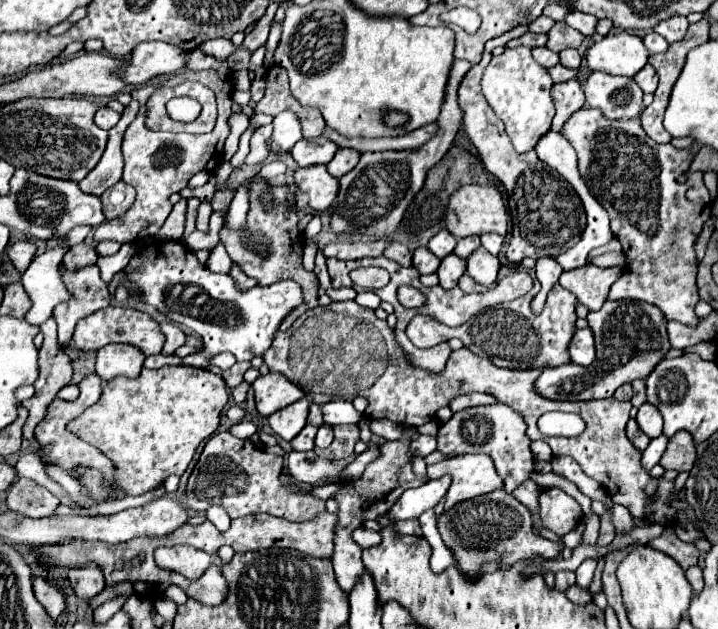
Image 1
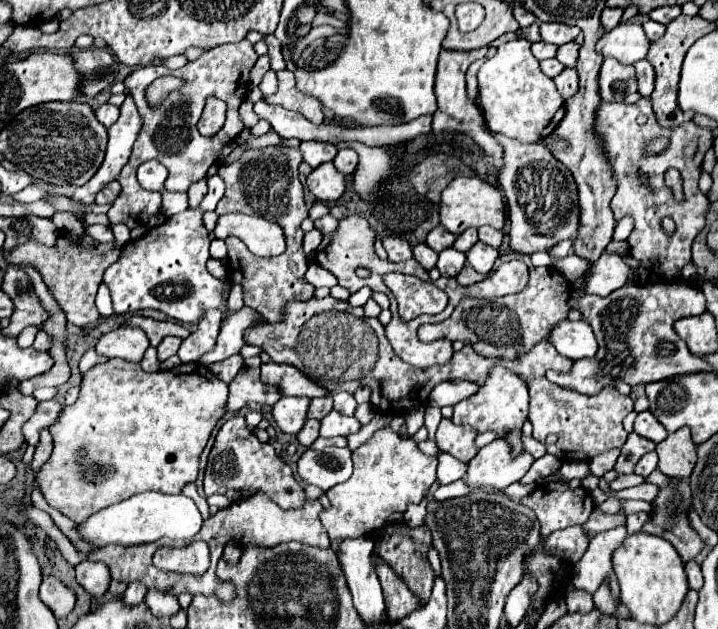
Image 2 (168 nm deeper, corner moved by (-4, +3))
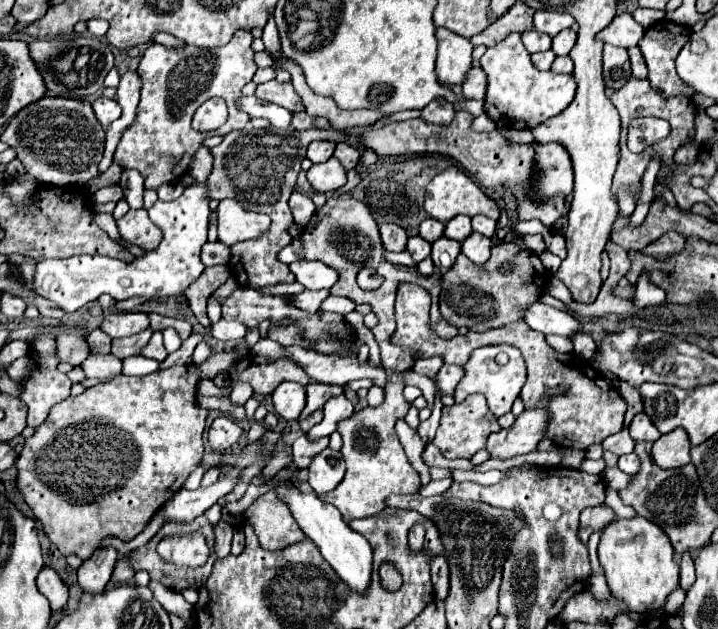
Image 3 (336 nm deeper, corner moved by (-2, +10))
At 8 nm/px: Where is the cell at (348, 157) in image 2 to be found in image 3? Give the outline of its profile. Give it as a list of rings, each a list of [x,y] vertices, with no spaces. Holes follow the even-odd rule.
[[[340,142],[336,146],[336,150],[334,150],[334,156],[340,160],[340,164],[346,170],[352,170],[352,168],[356,168],[356,164],[360,160],[360,150],[354,148],[354,146],[350,146],[348,142]]]

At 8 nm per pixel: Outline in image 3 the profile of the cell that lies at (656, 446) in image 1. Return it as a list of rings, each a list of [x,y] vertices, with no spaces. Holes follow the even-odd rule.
[[[632,452],[632,454],[624,454],[624,456],[620,456],[620,460],[618,460],[618,468],[622,470],[622,472],[626,472],[626,474],[636,474],[638,470],[640,470],[640,458]]]

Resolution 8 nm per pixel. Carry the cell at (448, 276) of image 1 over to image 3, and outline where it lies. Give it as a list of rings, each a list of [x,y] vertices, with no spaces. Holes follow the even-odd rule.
[[[440,238],[432,244],[432,254],[430,258],[434,260],[434,268],[436,272],[444,274],[452,268],[456,256],[460,254],[460,242],[454,242],[450,238]]]

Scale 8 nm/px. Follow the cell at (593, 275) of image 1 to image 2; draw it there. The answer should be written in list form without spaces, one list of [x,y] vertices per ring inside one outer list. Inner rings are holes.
[[[602,253],[598,263],[592,267],[588,279],[586,279],[586,293],[594,295],[610,295],[612,291],[624,287],[626,277],[628,277],[630,267],[622,261],[620,255],[616,253]]]

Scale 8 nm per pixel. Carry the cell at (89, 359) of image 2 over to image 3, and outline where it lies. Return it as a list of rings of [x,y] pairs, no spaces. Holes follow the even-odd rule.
[[[98,328],[98,330],[94,330],[94,332],[86,338],[86,342],[88,342],[88,346],[90,346],[90,352],[94,352],[94,354],[108,354],[112,340]]]

